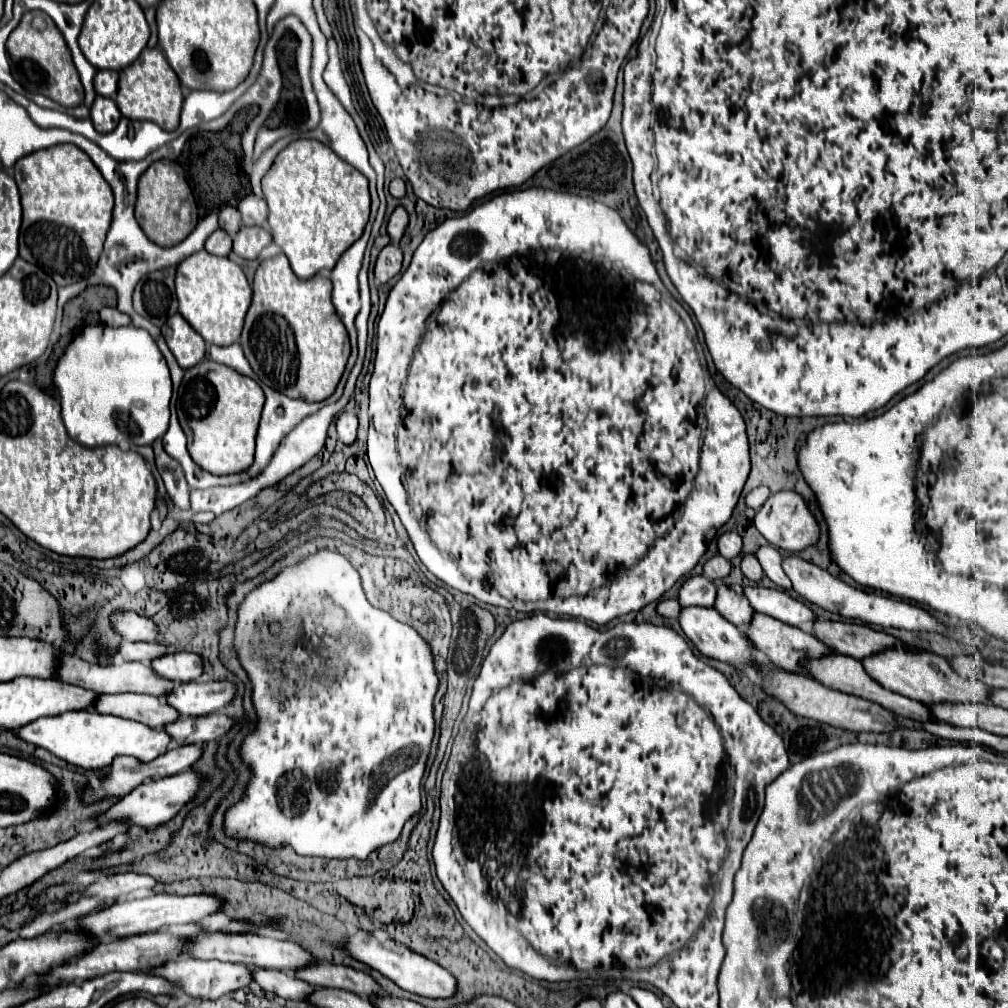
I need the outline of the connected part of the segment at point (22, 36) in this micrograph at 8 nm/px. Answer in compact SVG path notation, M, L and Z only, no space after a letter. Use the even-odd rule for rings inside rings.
M44 11L24 13L20 19L20 25L10 33L10 37L6 41L6 49L8 49L8 57L10 57L12 75L24 89L28 89L28 91L36 89L36 93L42 93L64 107L78 107L82 103L84 89L78 79L78 73L72 63L66 41L60 35L54 21ZM56 79L66 79L66 89L60 91L56 87Z

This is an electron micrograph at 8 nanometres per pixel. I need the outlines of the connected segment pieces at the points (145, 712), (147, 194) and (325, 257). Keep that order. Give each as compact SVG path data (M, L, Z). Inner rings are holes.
M138 693L98 695L96 705L92 705L92 711L116 713L118 717L144 723L152 729L162 729L164 725L178 719L178 711L170 707L164 699L152 695L138 695Z
M160 159L160 161L152 163L138 181L136 221L142 227L142 231L146 233L146 237L162 247L180 243L194 229L194 225L198 221L196 201L192 197L192 191L188 187L184 175L178 169L182 169L178 163Z
M296 139L286 149L282 149L270 171L262 179L264 199L268 203L268 225L274 243L284 251L290 261L292 271L300 279L310 279L320 271L334 269L340 255L360 239L368 215L370 215L370 193L368 179L356 171L352 165L336 157L332 149L316 139Z

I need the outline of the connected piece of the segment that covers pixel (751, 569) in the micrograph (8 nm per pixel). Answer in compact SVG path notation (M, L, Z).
M744 555L742 563L740 563L740 569L746 577L750 577L750 581L758 583L762 579L762 567L760 567L760 563L754 555Z

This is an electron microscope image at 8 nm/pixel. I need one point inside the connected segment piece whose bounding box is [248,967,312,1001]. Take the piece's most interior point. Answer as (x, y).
(279, 982)

